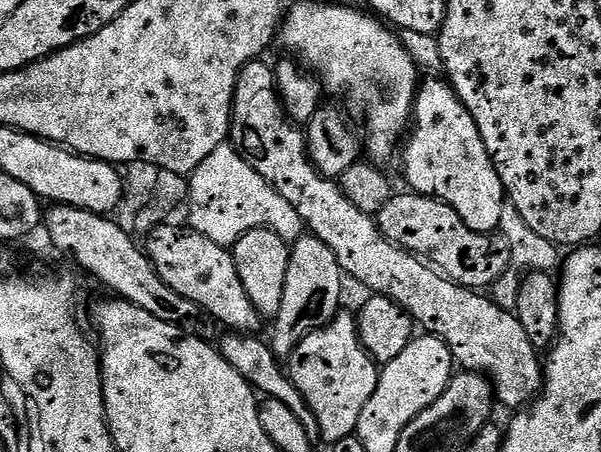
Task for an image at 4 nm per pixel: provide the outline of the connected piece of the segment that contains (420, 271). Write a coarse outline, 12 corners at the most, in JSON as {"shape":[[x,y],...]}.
{"shape":[[275,69],[241,70],[230,143],[350,279],[519,410],[545,364],[514,311],[390,244],[315,169]]}

